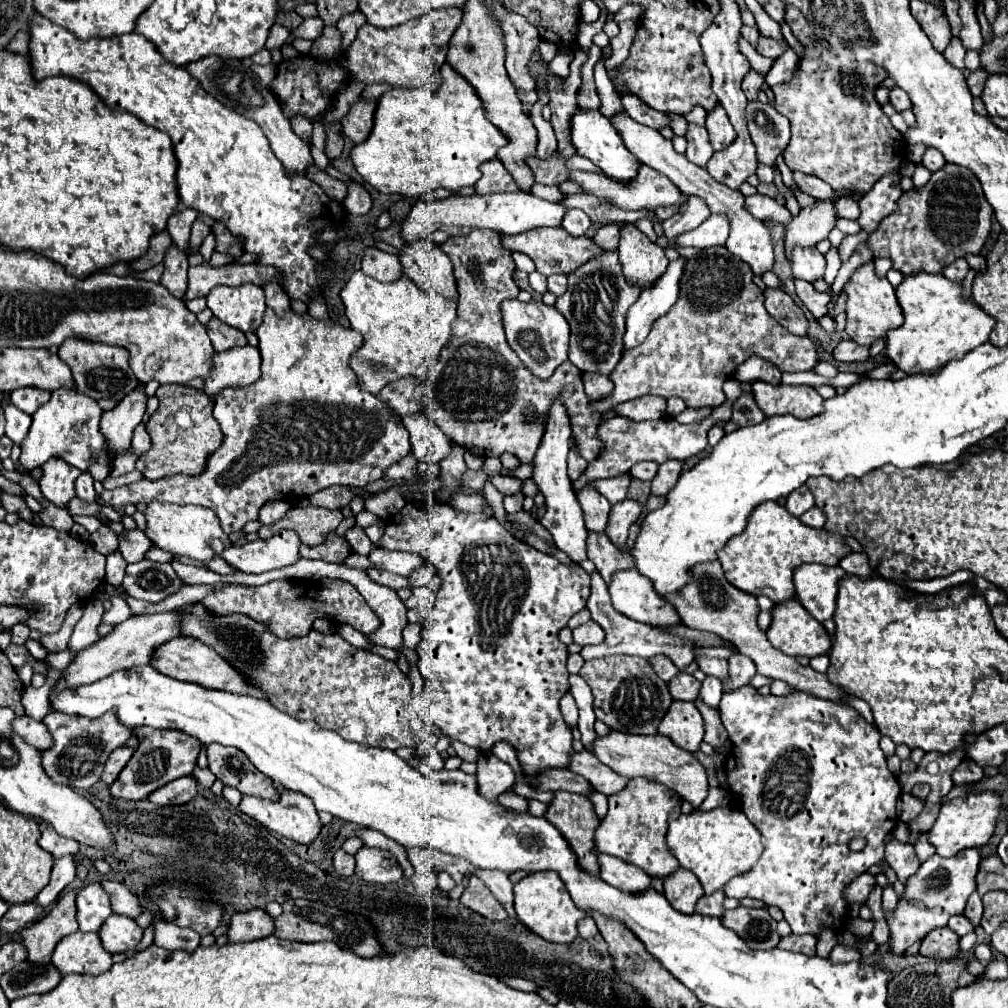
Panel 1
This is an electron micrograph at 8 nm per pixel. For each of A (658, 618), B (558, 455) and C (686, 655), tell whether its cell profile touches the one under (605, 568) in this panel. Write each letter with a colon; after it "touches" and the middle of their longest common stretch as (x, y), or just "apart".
A: touches (618, 571)
B: touches (586, 545)
C: touches (602, 578)

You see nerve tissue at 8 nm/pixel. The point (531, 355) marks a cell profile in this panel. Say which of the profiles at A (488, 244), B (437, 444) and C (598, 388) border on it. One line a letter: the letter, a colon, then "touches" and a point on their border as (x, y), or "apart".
A: touches (516, 353)
B: apart
C: apart

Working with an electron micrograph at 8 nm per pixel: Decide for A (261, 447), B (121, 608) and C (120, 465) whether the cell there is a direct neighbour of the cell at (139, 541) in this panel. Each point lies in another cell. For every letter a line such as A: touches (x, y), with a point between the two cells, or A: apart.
A: apart
B: apart
C: apart

